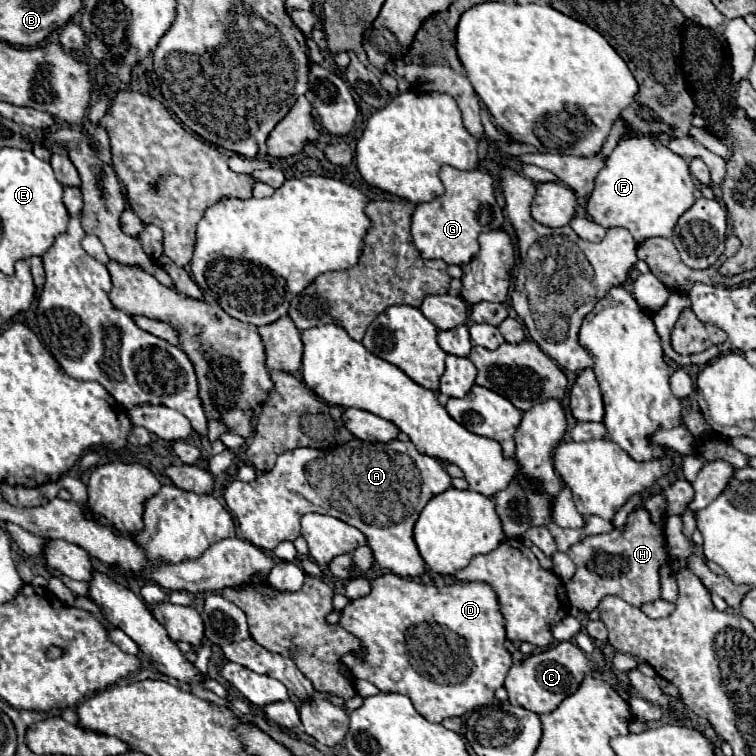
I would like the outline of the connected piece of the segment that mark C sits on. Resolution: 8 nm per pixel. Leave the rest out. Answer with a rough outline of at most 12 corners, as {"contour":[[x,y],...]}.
{"contour":[[574,642],[514,664],[512,704],[556,710],[588,672],[602,670]]}

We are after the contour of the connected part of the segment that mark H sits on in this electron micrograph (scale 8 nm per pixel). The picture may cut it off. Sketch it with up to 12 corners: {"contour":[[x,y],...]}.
{"contour":[[644,507],[622,530],[584,538],[568,600],[592,612],[608,596],[660,598],[670,562],[664,522]]}

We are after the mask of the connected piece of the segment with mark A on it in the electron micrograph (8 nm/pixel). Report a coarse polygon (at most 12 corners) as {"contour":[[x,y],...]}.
{"contour":[[408,442],[296,448],[224,502],[274,550],[308,512],[358,528],[376,564],[426,572],[412,526],[452,488]]}

